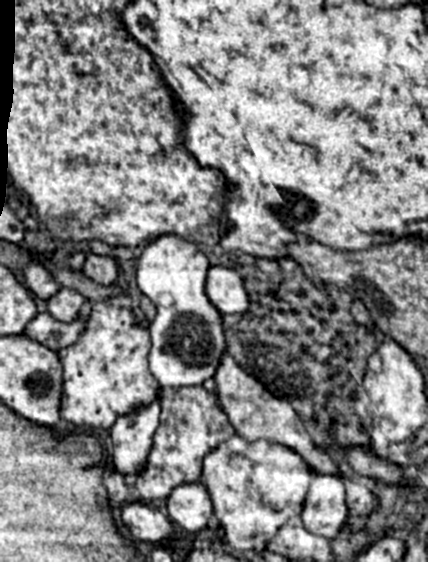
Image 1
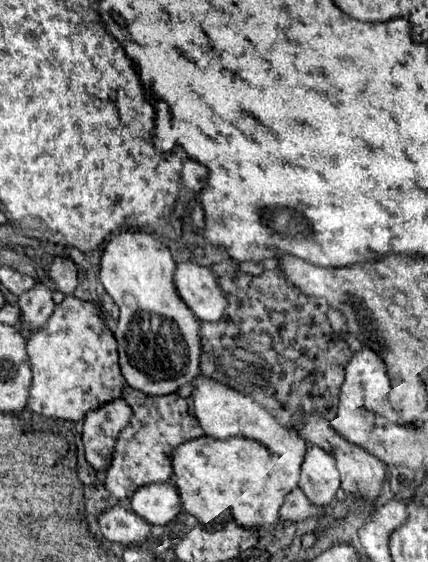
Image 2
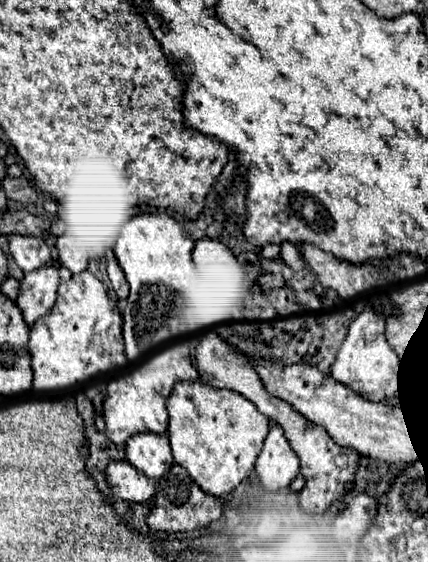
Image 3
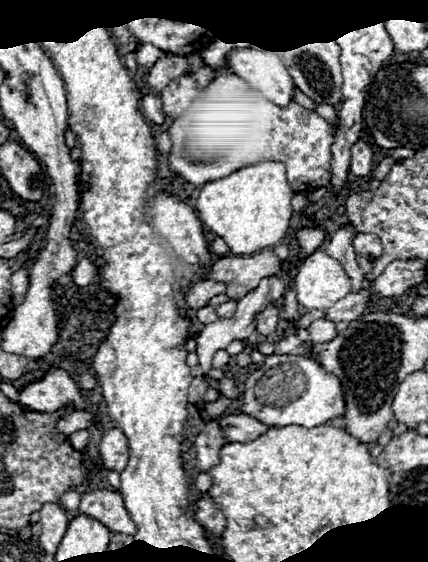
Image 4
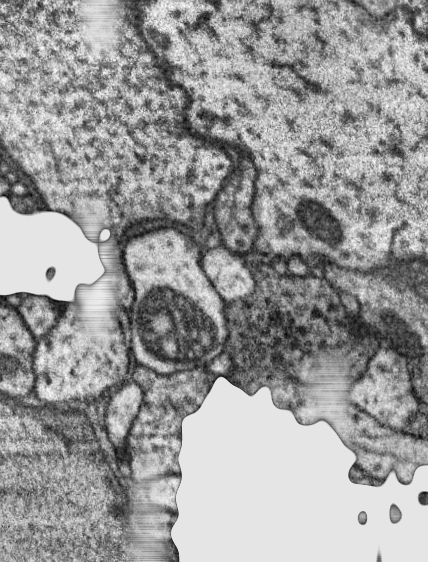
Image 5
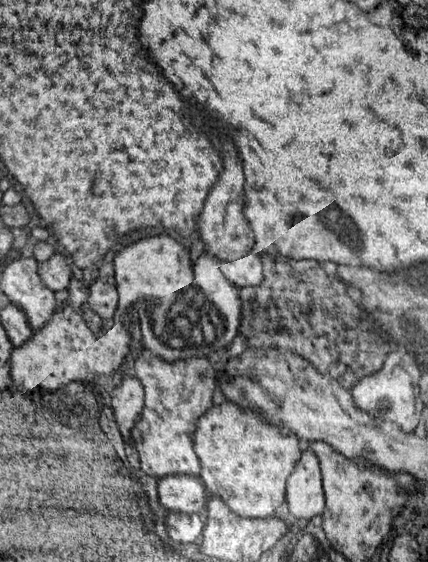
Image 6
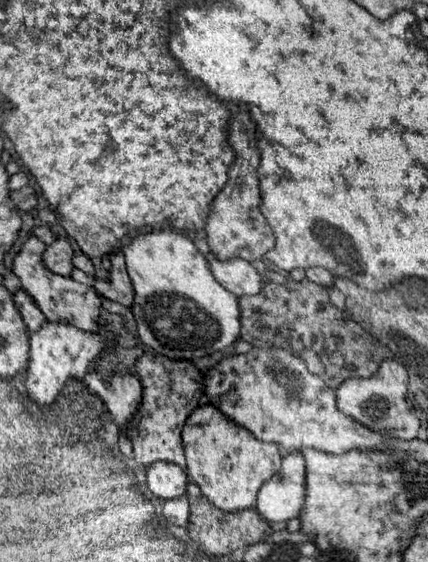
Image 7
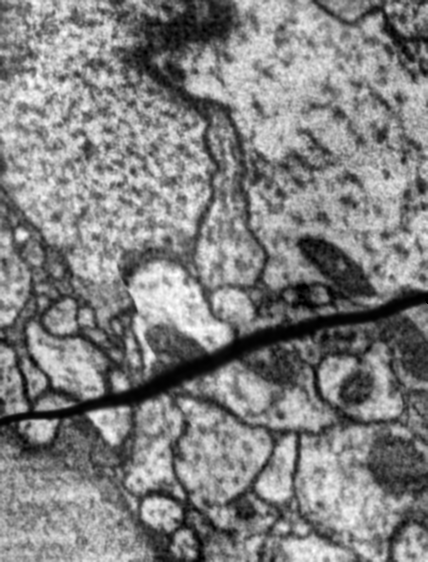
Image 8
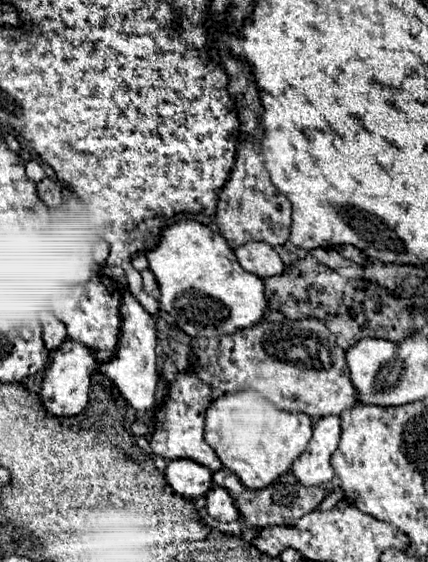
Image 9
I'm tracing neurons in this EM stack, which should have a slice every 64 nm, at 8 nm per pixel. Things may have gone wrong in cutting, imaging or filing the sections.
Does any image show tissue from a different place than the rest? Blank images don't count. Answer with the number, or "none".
4

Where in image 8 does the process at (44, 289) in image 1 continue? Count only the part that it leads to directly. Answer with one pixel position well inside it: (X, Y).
(75, 366)

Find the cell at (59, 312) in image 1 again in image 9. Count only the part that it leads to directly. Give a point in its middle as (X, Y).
(55, 333)

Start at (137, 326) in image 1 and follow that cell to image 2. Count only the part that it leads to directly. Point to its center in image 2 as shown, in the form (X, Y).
(75, 366)

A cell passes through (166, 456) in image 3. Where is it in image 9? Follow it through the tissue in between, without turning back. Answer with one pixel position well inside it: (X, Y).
(186, 479)

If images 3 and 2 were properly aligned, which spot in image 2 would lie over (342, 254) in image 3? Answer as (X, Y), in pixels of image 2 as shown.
(334, 266)

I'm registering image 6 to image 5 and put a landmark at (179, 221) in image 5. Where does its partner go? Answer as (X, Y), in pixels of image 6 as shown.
(169, 225)

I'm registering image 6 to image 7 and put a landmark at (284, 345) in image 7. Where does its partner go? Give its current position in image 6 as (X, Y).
(292, 338)

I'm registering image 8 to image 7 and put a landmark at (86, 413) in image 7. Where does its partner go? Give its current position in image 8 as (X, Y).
(80, 442)

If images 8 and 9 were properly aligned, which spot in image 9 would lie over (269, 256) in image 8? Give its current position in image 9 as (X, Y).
(292, 213)

